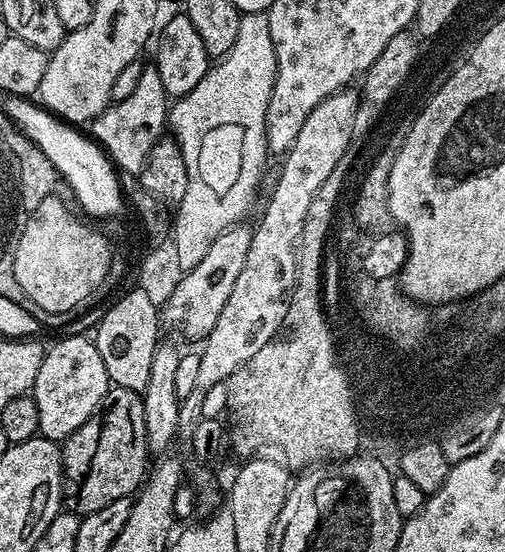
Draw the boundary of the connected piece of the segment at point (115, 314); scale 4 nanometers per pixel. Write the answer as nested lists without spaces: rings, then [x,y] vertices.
[[[132,288],[123,298],[105,307],[105,314],[96,327],[92,341],[100,352],[100,360],[104,360],[104,368],[113,385],[141,392],[148,384],[152,352],[156,352],[160,341],[158,318],[160,322],[159,307],[154,306],[147,293],[139,288]]]

